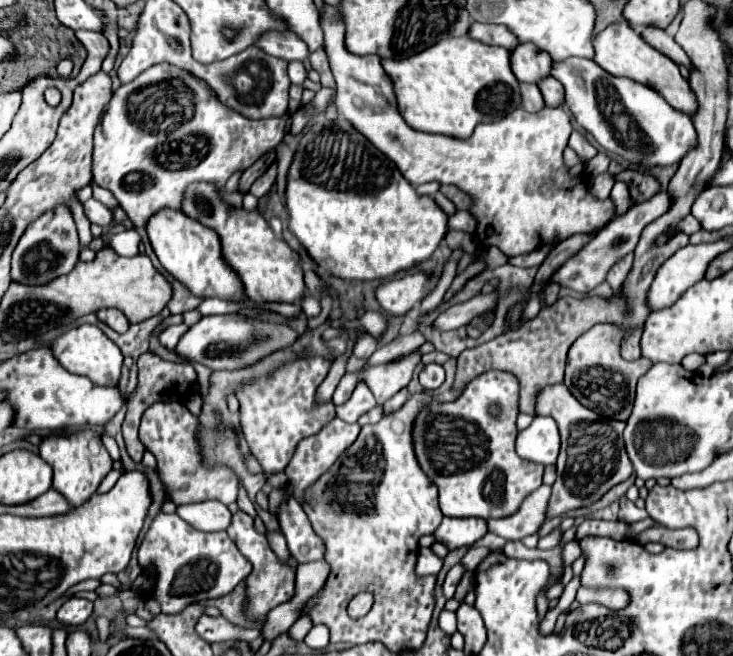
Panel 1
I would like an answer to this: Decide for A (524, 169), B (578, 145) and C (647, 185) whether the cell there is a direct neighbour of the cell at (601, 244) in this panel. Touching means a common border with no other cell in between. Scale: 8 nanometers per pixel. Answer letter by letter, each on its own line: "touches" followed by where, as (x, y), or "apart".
A: touches (605, 224)
B: apart
C: touches (647, 200)

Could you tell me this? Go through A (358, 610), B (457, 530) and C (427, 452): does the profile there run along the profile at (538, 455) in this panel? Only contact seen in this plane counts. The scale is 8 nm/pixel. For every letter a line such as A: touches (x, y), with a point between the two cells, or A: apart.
A: apart
B: apart
C: touches (521, 456)

